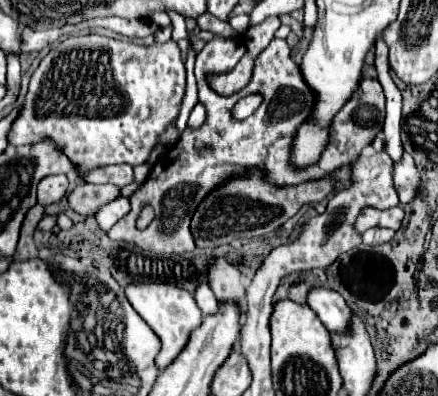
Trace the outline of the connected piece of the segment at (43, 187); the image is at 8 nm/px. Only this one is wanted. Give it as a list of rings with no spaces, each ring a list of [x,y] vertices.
[[[63,174],[61,176],[47,176],[37,186],[37,202],[41,206],[51,206],[67,194],[67,188],[69,188],[67,176],[63,176]]]

